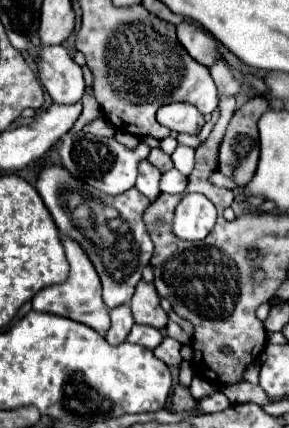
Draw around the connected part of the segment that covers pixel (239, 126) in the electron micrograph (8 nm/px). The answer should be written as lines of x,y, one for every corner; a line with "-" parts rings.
254,96
250,98
242,108
236,110
232,122
228,124
224,142
220,146
220,164
218,170
224,176
230,176
238,182
238,186
246,186
258,166
258,156
260,156
260,142
258,142
258,118
268,110
268,100
264,96

